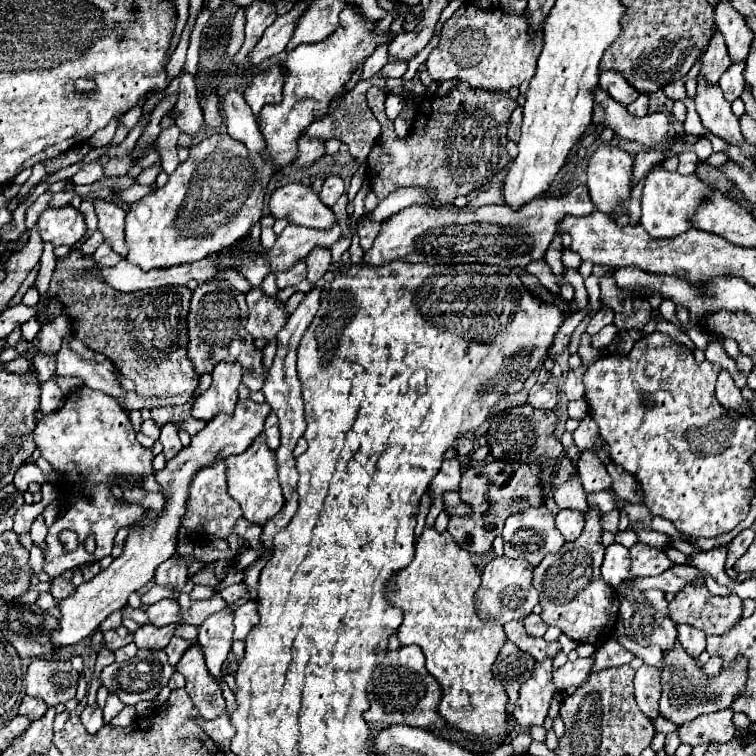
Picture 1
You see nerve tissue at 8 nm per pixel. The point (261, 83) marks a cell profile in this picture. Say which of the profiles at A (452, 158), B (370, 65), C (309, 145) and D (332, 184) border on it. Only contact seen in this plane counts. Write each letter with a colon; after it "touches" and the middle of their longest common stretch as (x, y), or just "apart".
A: apart
B: apart
C: apart
D: apart

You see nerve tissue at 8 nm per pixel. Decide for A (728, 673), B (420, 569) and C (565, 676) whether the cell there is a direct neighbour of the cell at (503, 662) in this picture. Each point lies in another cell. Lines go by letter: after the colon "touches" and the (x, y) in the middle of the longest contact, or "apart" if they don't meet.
A: apart
B: touches (496, 679)
C: apart

